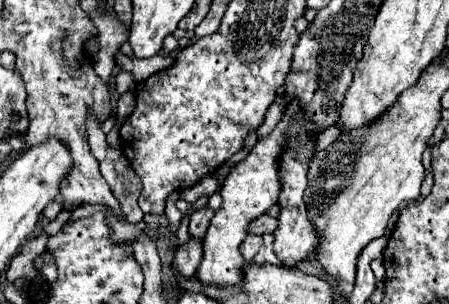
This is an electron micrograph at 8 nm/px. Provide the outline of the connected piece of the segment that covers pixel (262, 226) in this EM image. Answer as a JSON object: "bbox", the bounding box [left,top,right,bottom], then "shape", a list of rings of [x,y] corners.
{"bbox":[249,214,277,234],"shape":[[[267,214],[259,216],[259,220],[255,220],[255,224],[251,224],[249,234],[265,234],[265,232],[275,232],[277,228],[277,218],[271,218]]]}

